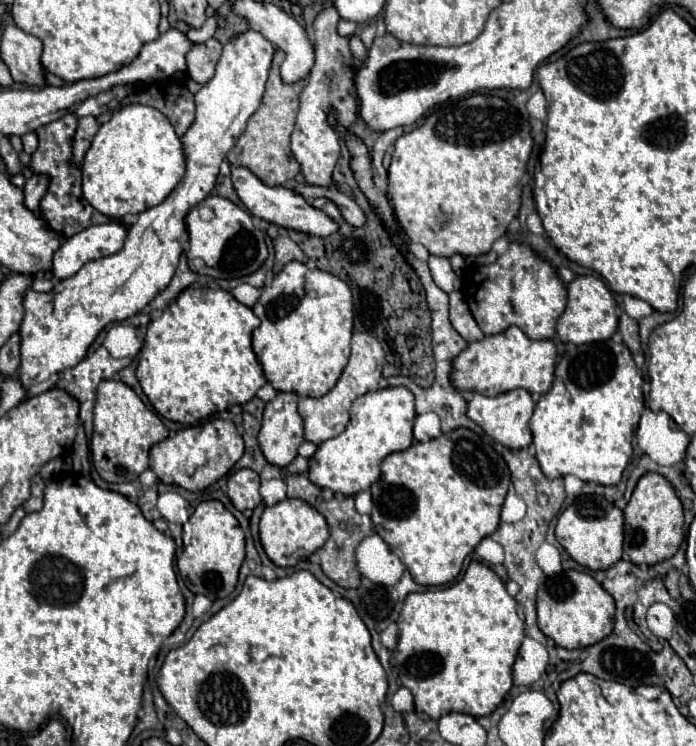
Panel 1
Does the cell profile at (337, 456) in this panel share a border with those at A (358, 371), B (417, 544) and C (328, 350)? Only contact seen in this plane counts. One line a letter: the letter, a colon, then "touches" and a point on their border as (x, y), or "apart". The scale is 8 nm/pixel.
A: touches (349, 417)
B: touches (384, 458)
C: apart

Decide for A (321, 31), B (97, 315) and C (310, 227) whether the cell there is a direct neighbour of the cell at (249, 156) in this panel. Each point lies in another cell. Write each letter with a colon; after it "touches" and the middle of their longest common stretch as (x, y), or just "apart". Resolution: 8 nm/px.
A: touches (293, 129)
B: touches (257, 107)
C: touches (260, 178)

